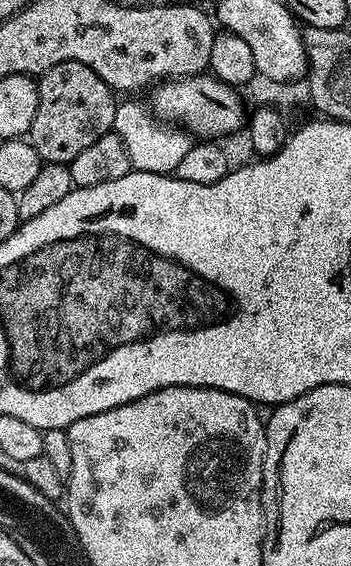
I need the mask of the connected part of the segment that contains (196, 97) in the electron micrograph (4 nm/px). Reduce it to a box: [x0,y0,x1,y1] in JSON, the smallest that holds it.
[150,73,246,140]

